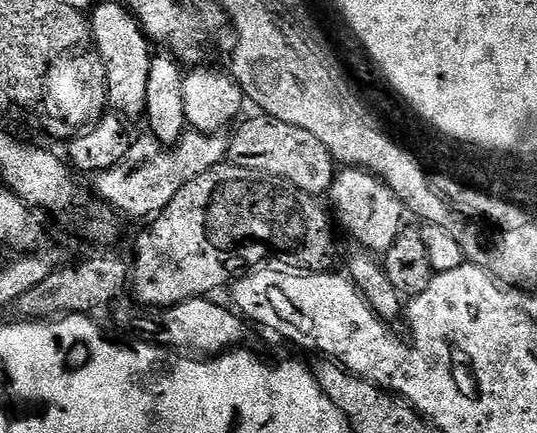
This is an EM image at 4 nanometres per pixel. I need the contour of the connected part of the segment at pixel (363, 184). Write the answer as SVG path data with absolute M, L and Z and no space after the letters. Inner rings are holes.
M342 168L335 173L328 191L333 217L355 238L357 245L371 252L385 252L392 248L396 236L404 228L404 207L396 192L374 174L361 168ZM334 205L334 210L333 206ZM338 217L338 218L337 218Z

